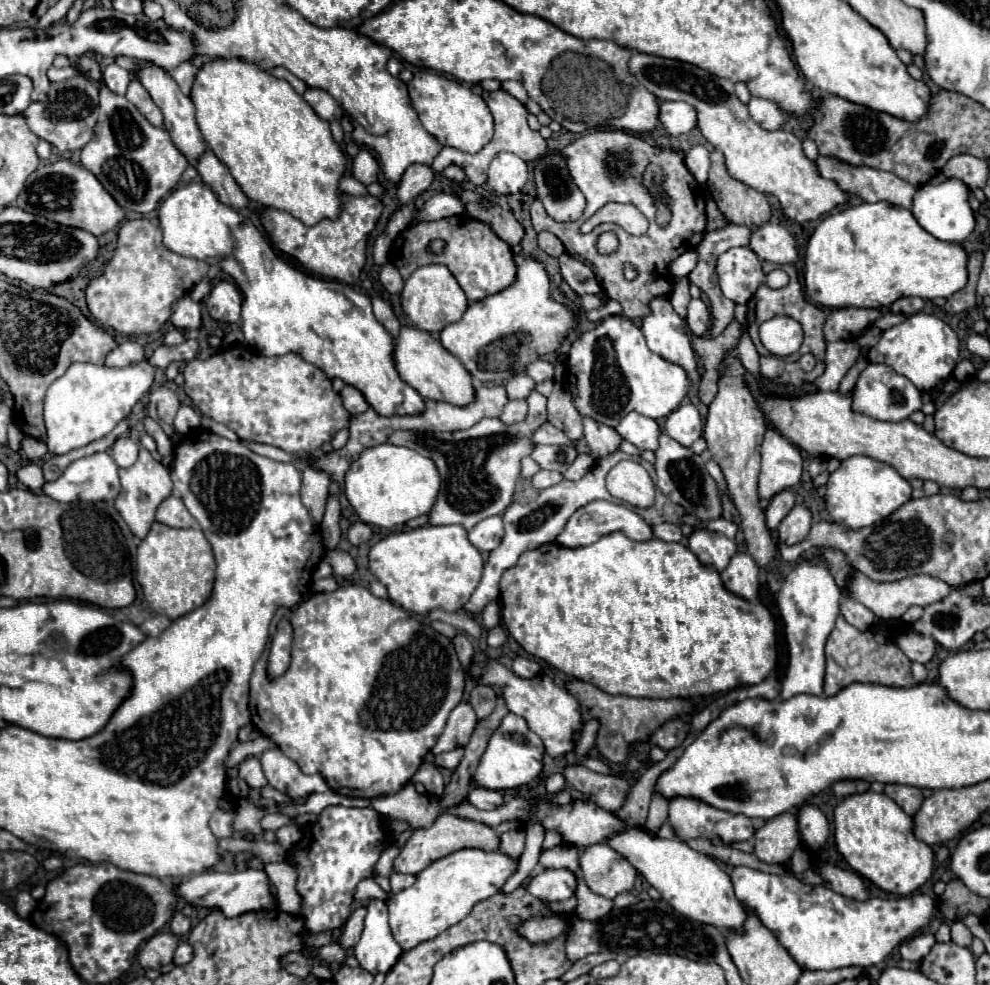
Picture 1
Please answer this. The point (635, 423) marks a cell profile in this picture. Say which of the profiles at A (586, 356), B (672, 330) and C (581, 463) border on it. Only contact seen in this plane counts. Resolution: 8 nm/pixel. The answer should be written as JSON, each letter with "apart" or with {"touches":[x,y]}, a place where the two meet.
{"A":{"touches":[639,414]},"B":"apart","C":"apart"}

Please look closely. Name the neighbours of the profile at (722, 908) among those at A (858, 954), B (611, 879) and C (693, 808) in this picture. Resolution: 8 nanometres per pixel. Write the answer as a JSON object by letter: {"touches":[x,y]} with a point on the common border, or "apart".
{"A":{"touches":[736,896]},"B":{"touches":[622,856]},"C":{"touches":[680,839]}}

